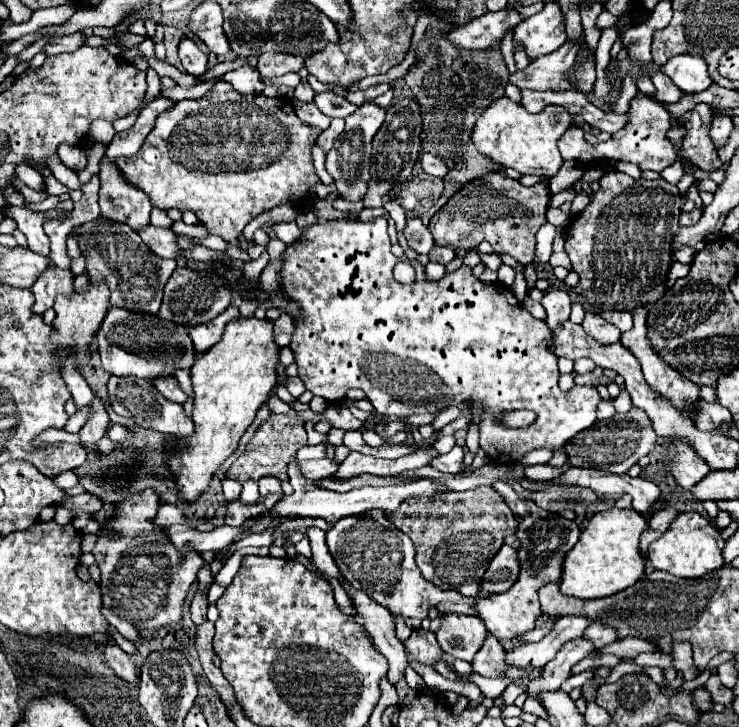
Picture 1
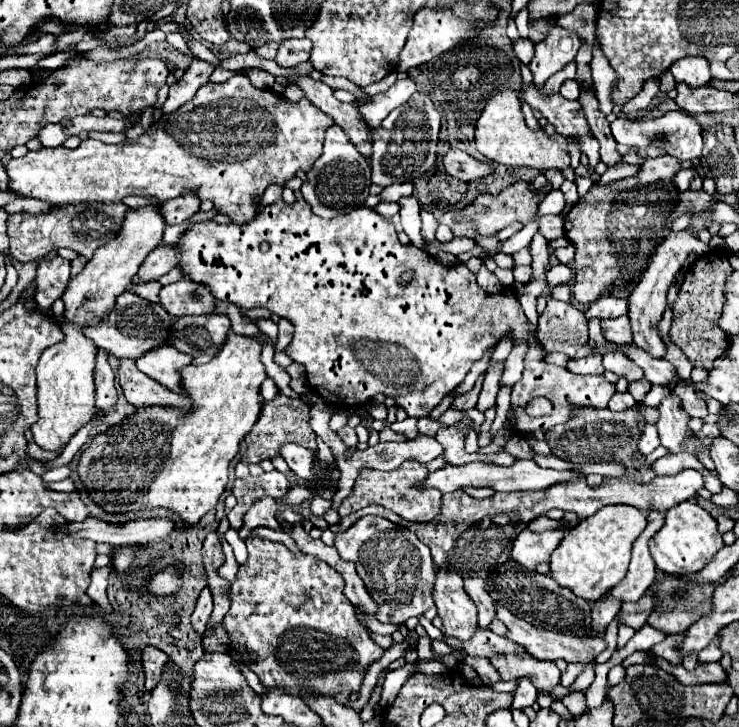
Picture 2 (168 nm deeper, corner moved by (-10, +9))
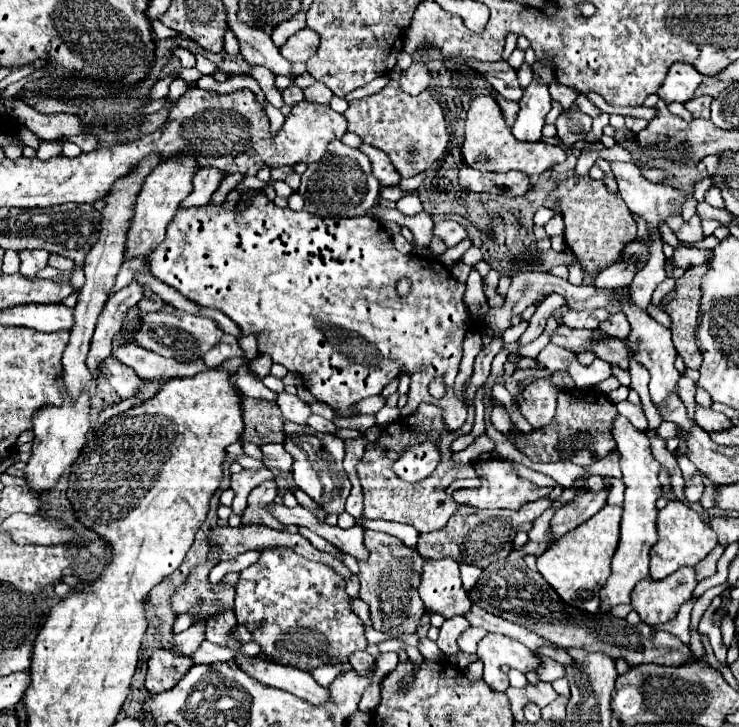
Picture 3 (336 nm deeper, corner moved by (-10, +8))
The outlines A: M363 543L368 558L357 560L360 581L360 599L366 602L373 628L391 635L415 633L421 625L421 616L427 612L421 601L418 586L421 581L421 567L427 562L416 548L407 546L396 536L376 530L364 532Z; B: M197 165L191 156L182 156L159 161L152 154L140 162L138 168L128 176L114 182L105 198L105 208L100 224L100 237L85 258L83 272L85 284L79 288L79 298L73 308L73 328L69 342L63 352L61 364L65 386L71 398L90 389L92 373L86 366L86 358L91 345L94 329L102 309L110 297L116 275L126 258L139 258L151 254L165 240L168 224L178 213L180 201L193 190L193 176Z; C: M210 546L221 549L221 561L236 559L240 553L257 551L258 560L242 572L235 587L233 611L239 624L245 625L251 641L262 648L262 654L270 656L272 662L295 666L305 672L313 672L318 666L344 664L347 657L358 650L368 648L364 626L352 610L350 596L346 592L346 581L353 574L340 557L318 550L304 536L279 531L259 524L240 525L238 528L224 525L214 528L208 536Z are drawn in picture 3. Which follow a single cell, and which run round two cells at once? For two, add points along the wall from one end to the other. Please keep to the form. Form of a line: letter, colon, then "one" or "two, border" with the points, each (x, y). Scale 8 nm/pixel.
A: one
B: two, border (159, 161), (145, 176), (136, 194), (132, 214), (125, 229), (124, 255), (126, 257)
C: two, border (257, 551), (262, 546), (288, 546), (308, 559), (329, 565), (345, 581)

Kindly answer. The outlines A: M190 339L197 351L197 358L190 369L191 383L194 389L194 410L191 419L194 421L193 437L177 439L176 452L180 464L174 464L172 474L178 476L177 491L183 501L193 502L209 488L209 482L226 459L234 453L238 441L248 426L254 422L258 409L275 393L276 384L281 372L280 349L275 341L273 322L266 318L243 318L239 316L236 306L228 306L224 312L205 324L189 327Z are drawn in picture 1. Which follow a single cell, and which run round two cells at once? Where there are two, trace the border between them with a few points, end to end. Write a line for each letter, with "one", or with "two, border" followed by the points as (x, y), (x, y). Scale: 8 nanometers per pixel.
A: two, border (238, 316), (234, 317), (225, 326), (223, 334), (215, 343), (197, 355)

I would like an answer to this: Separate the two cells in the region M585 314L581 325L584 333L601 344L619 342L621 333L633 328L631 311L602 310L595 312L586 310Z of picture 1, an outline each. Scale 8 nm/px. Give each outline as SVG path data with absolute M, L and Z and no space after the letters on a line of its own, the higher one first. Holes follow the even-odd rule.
M586 310L586 316L582 322L584 333L594 338L601 344L614 344L621 338L620 330L617 326L607 322L599 312Z
M602 310L599 314L606 319L607 322L618 327L620 333L626 332L633 328L633 315L631 311L624 310Z

